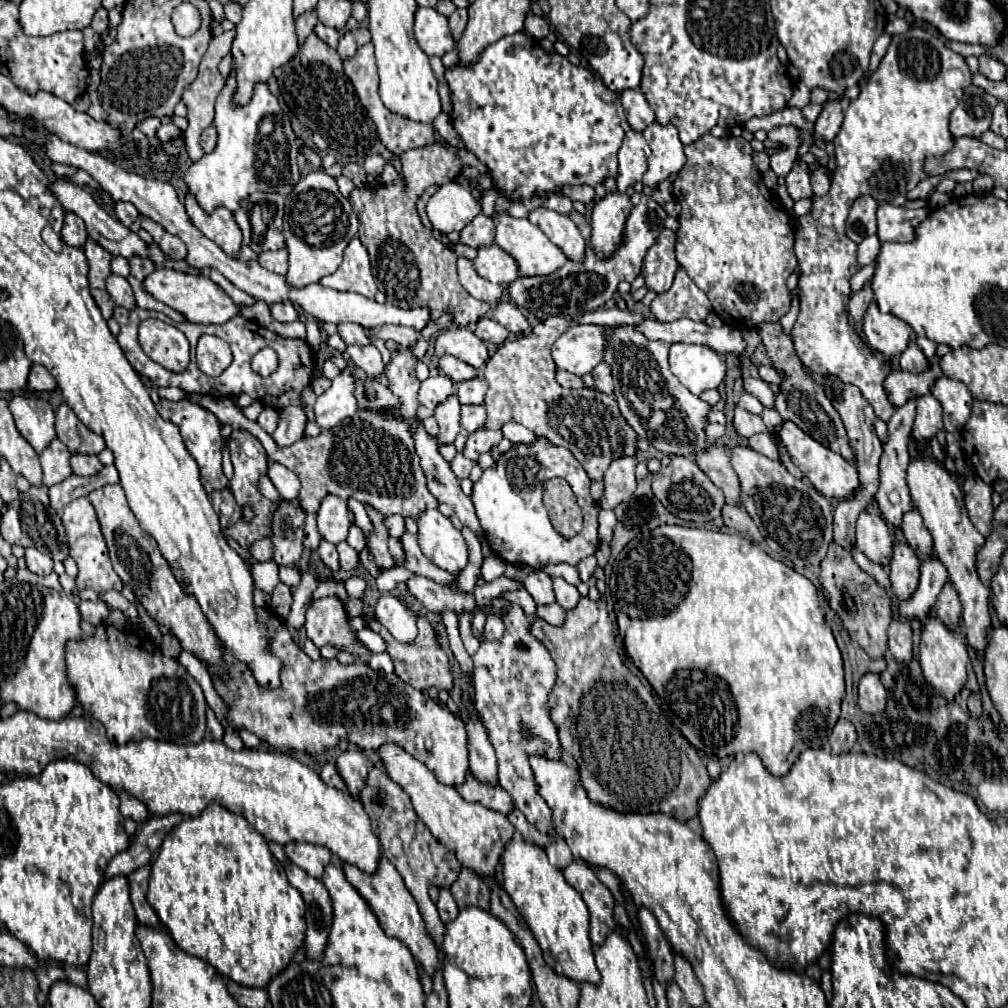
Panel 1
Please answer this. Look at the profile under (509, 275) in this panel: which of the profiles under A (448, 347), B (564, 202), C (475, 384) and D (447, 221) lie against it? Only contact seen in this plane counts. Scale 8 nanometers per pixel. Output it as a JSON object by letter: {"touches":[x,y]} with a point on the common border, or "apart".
{"A":"apart","B":"apart","C":"apart","D":"apart"}

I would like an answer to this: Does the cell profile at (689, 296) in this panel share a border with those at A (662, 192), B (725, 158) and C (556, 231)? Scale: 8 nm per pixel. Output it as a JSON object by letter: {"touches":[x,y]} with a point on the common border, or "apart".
{"A":"apart","B":{"touches":[697,286]},"C":"apart"}

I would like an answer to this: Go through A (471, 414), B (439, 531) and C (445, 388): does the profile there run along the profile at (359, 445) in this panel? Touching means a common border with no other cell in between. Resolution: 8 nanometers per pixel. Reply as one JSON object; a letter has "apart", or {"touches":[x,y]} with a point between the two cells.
{"A":"apart","B":{"touches":[424,510]},"C":{"touches":[417,393]}}

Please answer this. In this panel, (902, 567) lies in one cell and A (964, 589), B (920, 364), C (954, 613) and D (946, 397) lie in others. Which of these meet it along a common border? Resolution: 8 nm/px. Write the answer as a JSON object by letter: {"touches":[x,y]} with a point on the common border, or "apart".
{"A":"apart","B":"apart","C":"apart","D":"apart"}

